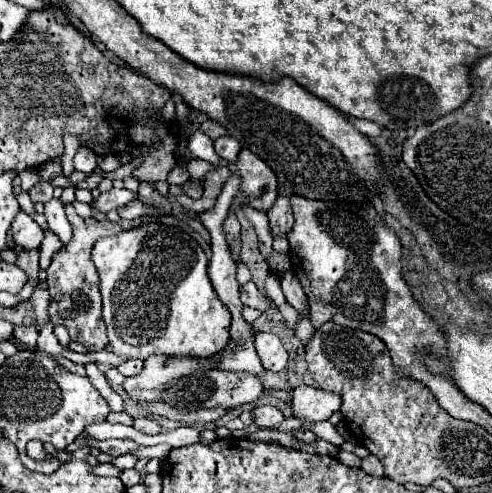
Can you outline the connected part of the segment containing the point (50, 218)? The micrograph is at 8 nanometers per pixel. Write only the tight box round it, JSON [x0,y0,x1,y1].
[45,198,71,244]

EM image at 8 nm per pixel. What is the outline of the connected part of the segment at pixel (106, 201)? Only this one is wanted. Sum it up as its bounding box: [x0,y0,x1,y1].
[93,188,137,212]

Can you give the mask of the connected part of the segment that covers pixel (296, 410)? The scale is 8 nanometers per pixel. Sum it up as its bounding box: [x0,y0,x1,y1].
[291,386,341,422]

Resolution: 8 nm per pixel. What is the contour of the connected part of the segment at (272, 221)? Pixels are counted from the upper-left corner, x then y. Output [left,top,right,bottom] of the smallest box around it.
[267,194,293,238]

